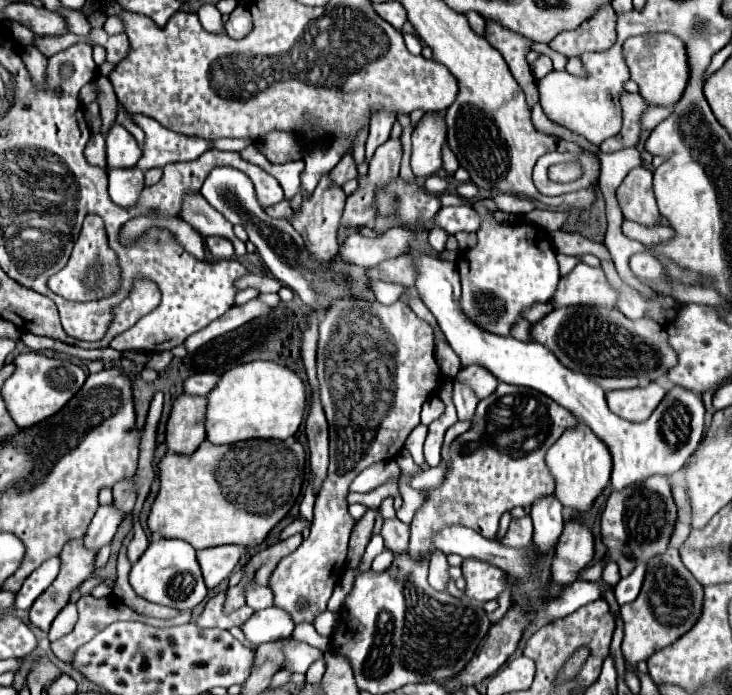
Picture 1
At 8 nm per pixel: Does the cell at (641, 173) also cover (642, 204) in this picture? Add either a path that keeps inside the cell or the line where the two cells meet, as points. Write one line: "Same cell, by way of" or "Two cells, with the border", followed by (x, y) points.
Same cell, by way of (635, 191)

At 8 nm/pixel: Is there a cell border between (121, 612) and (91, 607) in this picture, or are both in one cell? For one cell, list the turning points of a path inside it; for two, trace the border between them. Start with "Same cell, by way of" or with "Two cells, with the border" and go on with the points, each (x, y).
Same cell, by way of (106, 618)

